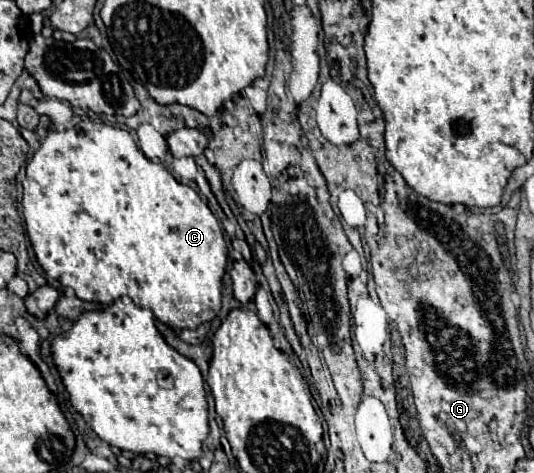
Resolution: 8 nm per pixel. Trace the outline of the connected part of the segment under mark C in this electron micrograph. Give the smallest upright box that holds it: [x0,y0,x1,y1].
[23,119,227,328]

